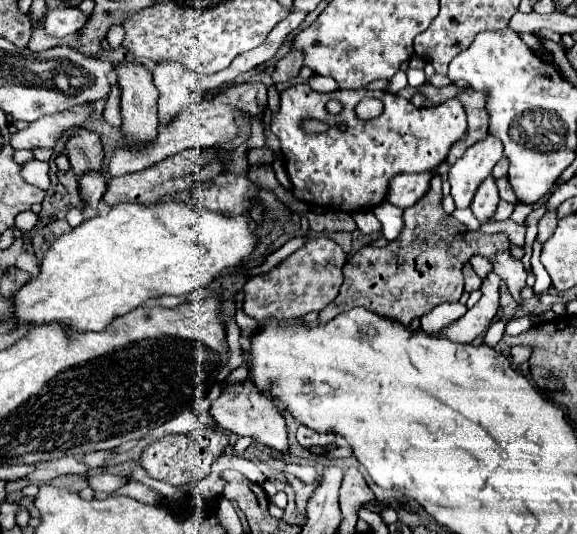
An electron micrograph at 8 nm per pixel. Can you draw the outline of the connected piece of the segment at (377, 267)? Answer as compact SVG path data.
M434 174L426 196L404 210L406 226L394 242L390 242L386 248L362 246L356 254L348 256L340 294L320 312L320 322L328 322L354 306L364 306L376 314L394 318L402 324L410 324L414 318L424 316L438 304L460 300L464 292L462 266L476 254L492 256L494 272L506 282L514 300L522 302L520 290L526 286L526 270L522 260L514 260L510 256L508 236L468 230L464 224L442 212L440 200L442 184L440 176Z

